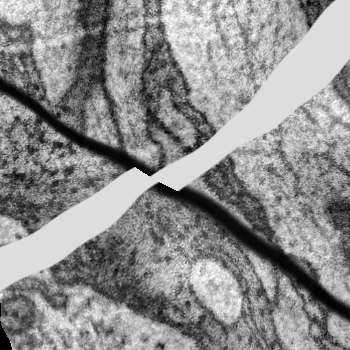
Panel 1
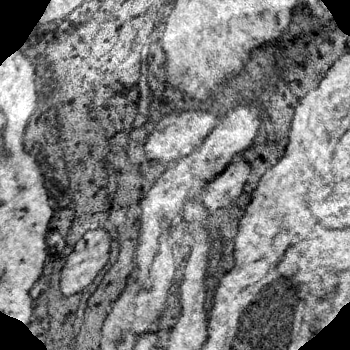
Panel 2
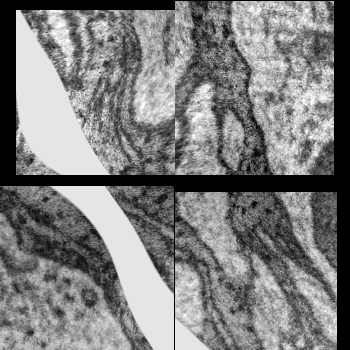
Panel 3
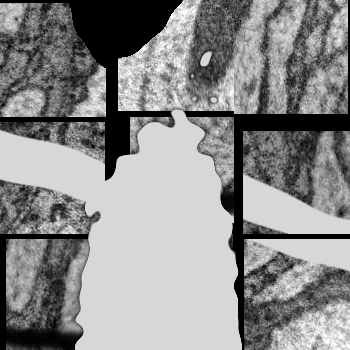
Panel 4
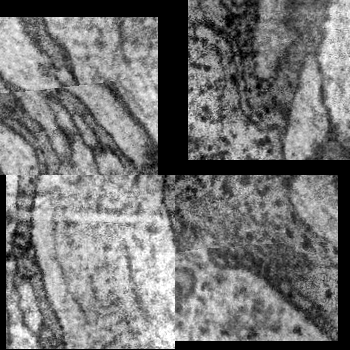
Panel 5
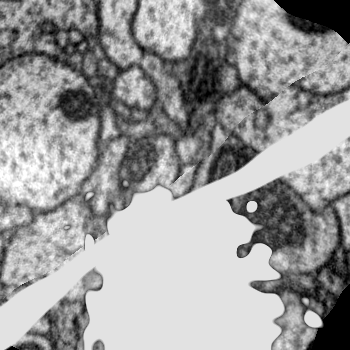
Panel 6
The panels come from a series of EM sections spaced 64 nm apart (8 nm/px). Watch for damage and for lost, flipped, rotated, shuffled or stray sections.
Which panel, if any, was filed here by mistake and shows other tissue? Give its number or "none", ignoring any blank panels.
6

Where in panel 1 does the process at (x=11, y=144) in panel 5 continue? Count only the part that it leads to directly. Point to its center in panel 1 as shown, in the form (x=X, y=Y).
(x=224, y=294)

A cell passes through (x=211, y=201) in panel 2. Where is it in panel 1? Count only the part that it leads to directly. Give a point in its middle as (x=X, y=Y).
(x=167, y=113)

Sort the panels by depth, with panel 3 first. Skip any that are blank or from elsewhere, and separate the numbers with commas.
3, 2, 4, 1, 5

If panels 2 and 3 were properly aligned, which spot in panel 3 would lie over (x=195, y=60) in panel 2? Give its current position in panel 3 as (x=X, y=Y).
(x=173, y=70)

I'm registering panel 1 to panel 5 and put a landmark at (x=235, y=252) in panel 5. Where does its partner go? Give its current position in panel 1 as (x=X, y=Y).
(x=74, y=266)

